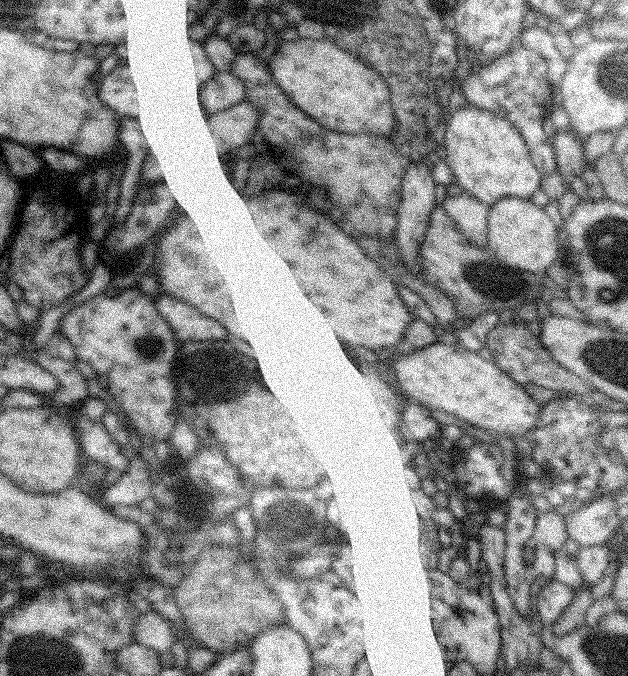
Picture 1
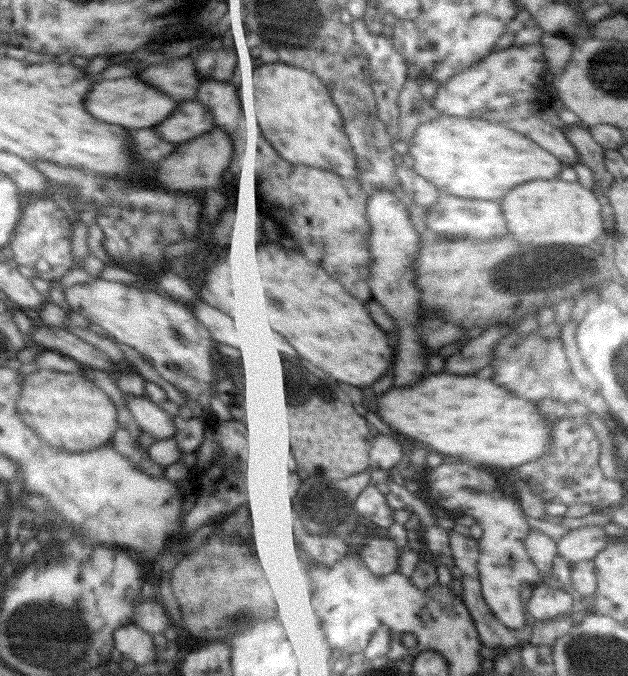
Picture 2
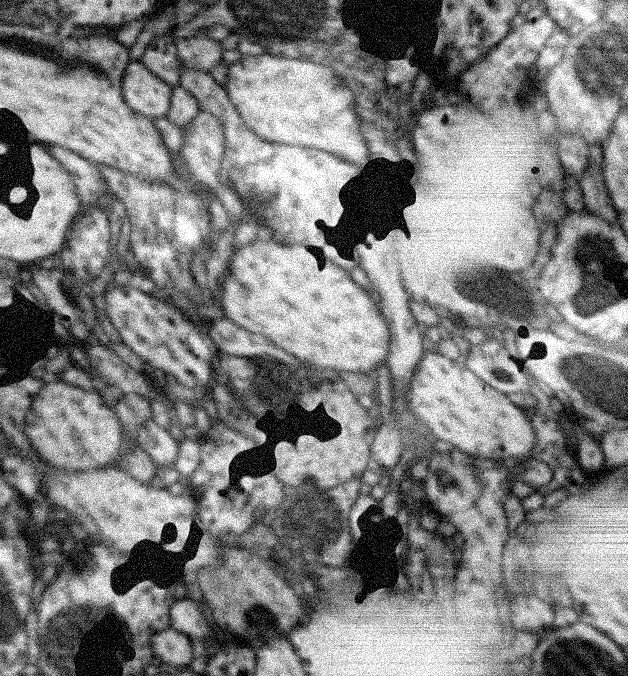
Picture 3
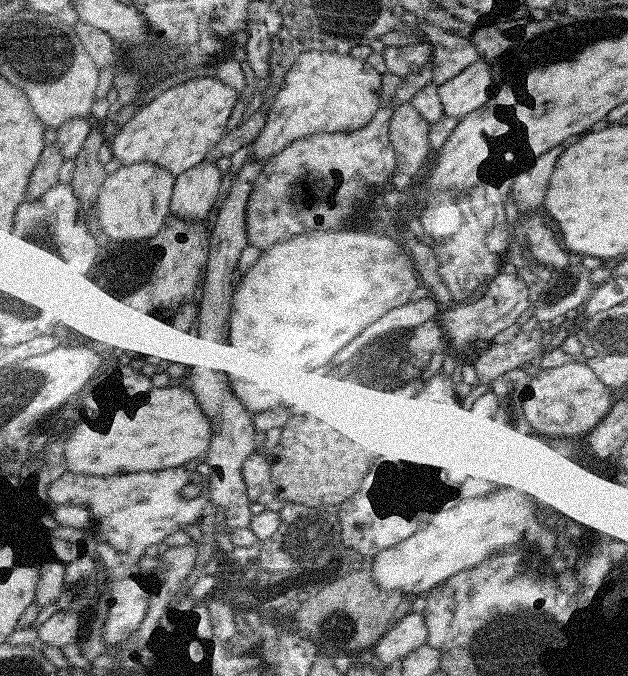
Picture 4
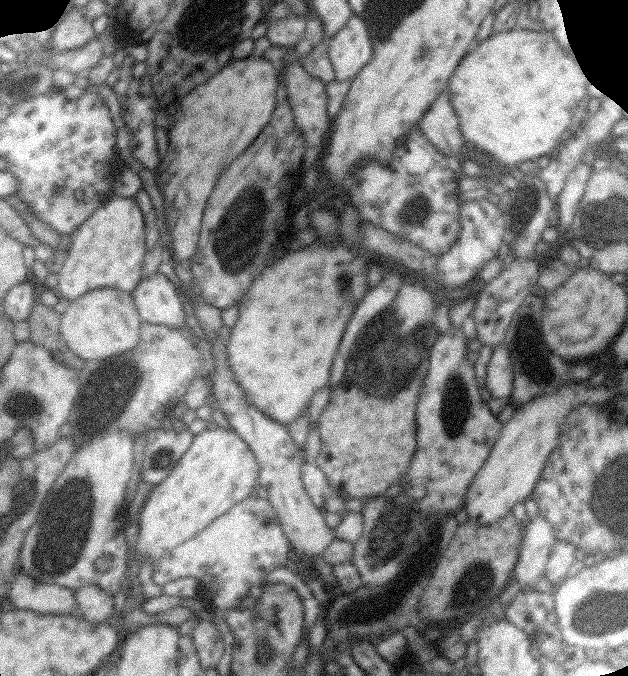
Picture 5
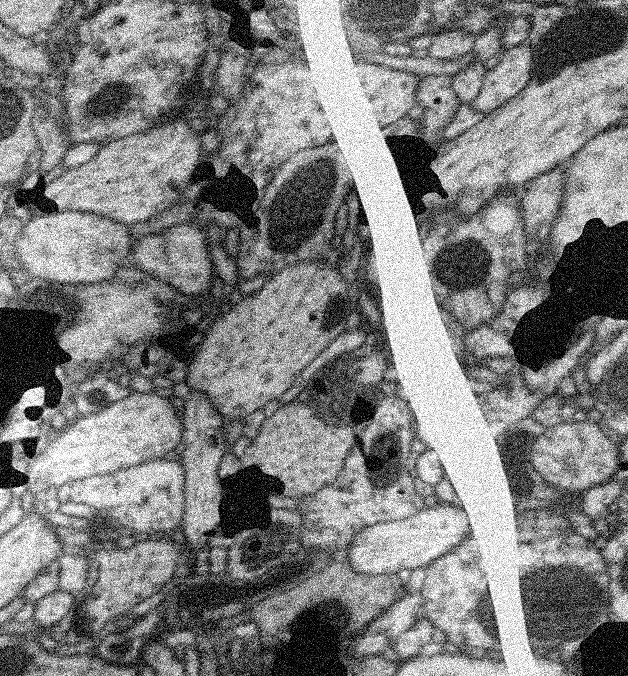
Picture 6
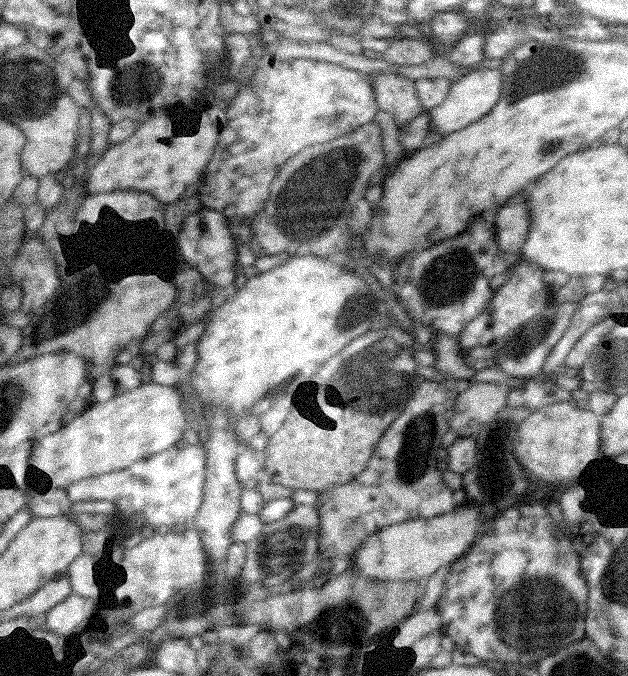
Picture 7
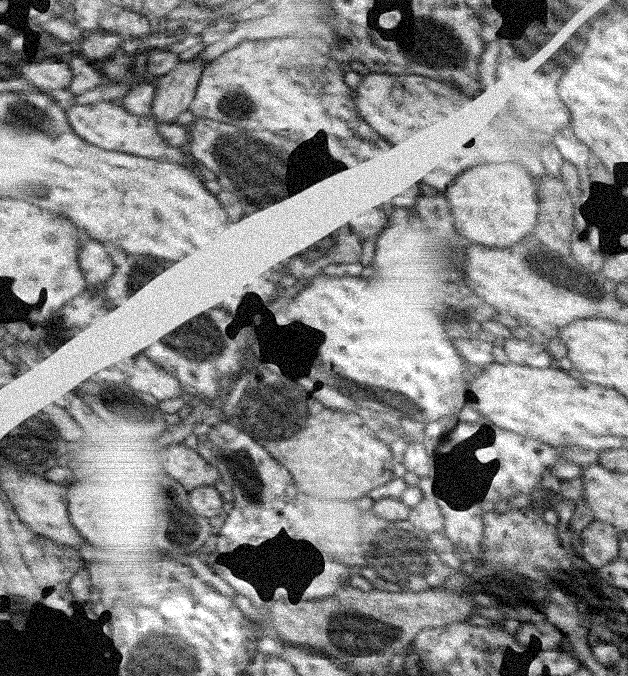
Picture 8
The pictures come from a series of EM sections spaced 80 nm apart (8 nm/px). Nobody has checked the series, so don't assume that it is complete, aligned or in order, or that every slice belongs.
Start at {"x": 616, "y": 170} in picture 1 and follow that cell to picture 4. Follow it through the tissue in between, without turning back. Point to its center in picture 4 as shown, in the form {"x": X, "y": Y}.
{"x": 48, "y": 170}

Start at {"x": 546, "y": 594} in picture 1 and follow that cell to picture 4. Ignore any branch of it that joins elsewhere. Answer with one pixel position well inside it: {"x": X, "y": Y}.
{"x": 62, "y": 628}

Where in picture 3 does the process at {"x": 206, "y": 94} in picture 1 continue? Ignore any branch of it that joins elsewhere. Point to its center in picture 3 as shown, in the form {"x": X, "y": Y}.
{"x": 184, "y": 108}

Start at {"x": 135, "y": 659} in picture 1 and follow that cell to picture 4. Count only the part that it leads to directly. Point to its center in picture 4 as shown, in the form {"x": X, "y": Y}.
{"x": 421, "y": 663}

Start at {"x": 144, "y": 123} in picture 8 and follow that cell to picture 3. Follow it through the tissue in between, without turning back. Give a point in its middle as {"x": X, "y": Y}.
{"x": 141, "y": 90}

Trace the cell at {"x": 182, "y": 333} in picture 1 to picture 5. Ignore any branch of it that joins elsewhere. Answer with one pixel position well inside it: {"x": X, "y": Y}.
{"x": 378, "y": 298}

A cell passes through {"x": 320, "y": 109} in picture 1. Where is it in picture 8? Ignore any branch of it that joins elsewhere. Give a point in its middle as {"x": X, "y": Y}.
{"x": 282, "y": 84}

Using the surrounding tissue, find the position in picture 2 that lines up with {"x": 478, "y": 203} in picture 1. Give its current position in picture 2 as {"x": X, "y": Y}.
{"x": 481, "y": 202}

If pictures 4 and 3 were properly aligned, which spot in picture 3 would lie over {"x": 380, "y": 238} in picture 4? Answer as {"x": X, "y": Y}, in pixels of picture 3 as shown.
{"x": 253, "y": 255}

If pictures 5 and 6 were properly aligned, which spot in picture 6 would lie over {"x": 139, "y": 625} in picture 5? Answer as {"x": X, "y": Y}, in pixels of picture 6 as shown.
{"x": 22, "y": 524}

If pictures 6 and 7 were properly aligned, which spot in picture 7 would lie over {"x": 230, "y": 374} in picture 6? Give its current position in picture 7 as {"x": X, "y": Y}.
{"x": 247, "y": 357}

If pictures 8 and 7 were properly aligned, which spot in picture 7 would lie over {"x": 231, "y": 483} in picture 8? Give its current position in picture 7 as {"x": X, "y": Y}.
{"x": 433, "y": 443}

